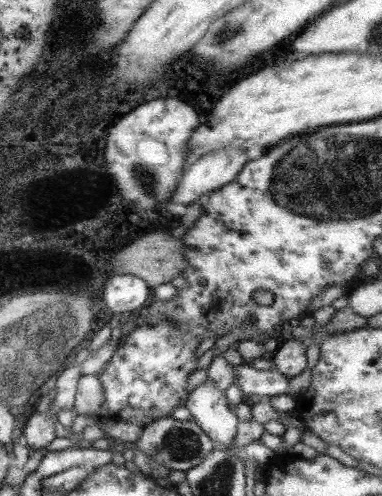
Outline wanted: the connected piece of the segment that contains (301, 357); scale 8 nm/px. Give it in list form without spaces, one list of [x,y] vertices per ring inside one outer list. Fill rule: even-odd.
[[[288,340],[279,350],[271,351],[269,357],[274,364],[274,370],[289,380],[305,369],[305,351],[301,342]]]

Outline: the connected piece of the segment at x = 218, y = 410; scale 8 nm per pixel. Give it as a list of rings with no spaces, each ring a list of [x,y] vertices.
[[[209,379],[199,384],[185,402],[197,426],[213,441],[232,445],[237,418],[228,408],[223,390],[217,390]]]

